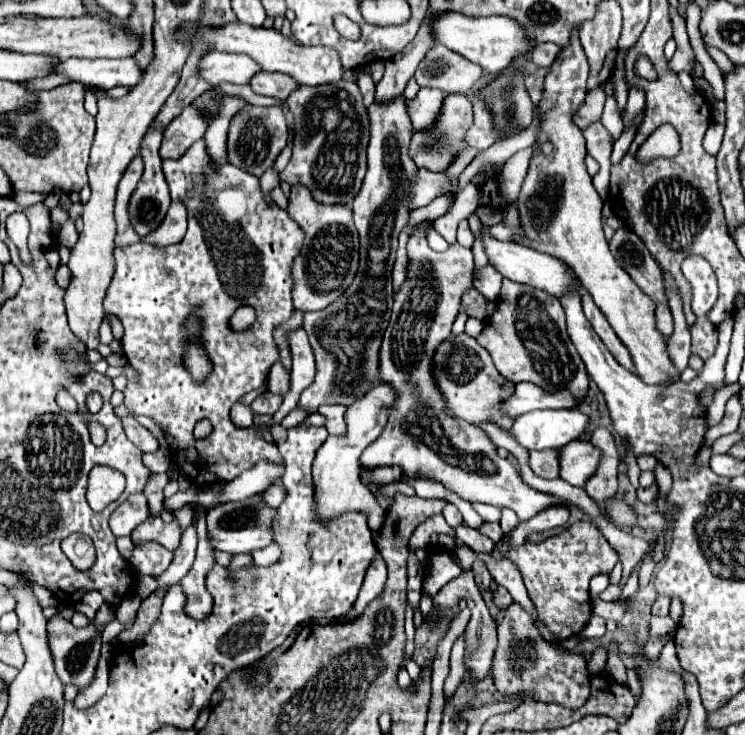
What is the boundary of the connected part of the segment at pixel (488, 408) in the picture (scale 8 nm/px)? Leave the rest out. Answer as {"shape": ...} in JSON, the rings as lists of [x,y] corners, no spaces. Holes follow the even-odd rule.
{"shape":[[[466,332],[452,334],[436,348],[432,378],[440,394],[444,394],[444,404],[448,406],[450,414],[456,414],[458,418],[464,418],[466,422],[472,424],[494,420],[504,430],[512,426],[512,418],[500,414],[498,410],[498,404],[512,394],[512,384],[504,376],[500,376],[500,372],[492,364],[488,350],[484,350],[470,334]],[[440,362],[448,362],[448,364],[442,366]]]}

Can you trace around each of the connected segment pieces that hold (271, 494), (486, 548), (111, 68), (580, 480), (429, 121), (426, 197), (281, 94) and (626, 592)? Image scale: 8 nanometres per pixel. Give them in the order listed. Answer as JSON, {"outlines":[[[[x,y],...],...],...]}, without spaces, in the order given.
{"outlines":[[[[272,484],[272,486],[264,492],[264,502],[266,502],[270,508],[278,508],[278,506],[284,502],[286,494],[288,494],[288,492],[284,490],[282,484]]],[[[464,524],[456,528],[456,534],[458,534],[458,538],[460,538],[466,546],[470,546],[470,548],[476,550],[476,552],[490,552],[490,550],[494,548],[494,542],[492,542],[488,536],[480,534],[480,532],[476,532],[474,528],[468,528],[468,526],[464,526]]],[[[70,58],[66,62],[58,62],[52,74],[64,76],[72,82],[86,84],[90,88],[110,90],[114,86],[128,86],[128,88],[136,86],[142,76],[142,70],[134,62],[134,58],[124,58],[124,60]]],[[[570,442],[560,448],[560,478],[572,486],[584,488],[590,474],[596,474],[602,452],[590,442]]],[[[420,88],[416,98],[406,100],[412,126],[416,130],[424,130],[424,128],[432,126],[440,112],[442,100],[444,100],[444,92],[436,90],[436,88]]],[[[428,170],[418,172],[418,180],[412,186],[412,204],[410,208],[428,206],[434,198],[442,196],[444,190],[450,190],[450,178],[446,174],[434,174]]],[[[260,70],[250,80],[250,88],[256,94],[274,96],[274,98],[280,98],[280,100],[286,100],[296,86],[298,86],[298,82],[292,76],[280,74],[280,72],[264,72],[264,70]]],[[[644,558],[638,562],[638,566],[632,570],[632,574],[630,574],[630,578],[628,578],[628,582],[626,582],[626,586],[624,586],[624,590],[622,590],[622,596],[618,598],[618,600],[627,599],[628,596],[632,596],[636,590],[638,590],[638,572],[640,572],[640,566],[644,564]]]]}

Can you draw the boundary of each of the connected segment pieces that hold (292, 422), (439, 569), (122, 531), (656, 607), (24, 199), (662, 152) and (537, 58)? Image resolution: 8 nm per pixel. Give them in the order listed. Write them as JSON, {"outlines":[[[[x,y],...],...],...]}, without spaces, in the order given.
{"outlines":[[[[296,408],[296,410],[292,410],[292,412],[282,420],[282,426],[284,426],[286,430],[288,430],[288,428],[292,428],[292,426],[298,426],[306,416],[308,416],[308,412],[304,412],[304,410],[298,410],[298,408]]],[[[434,548],[434,558],[430,556],[430,574],[434,576],[426,576],[424,580],[424,590],[428,594],[436,594],[446,582],[450,582],[452,578],[456,578],[456,574],[460,574],[460,568],[456,564],[456,560],[452,558],[452,554],[444,548]]],[[[134,494],[122,502],[110,516],[110,530],[114,536],[130,536],[132,530],[148,518],[148,502],[144,494]]],[[[659,595],[652,604],[651,613],[655,616],[664,617],[669,614],[671,598],[666,595]]],[[[14,192],[10,198],[16,200],[22,208],[26,208],[26,206],[36,204],[36,202],[42,202],[42,200],[46,198],[46,194],[36,194],[36,192]]],[[[660,124],[650,138],[636,152],[636,160],[640,164],[648,164],[656,158],[674,158],[680,152],[680,134],[672,124]]],[[[552,42],[540,44],[540,46],[536,46],[534,52],[532,52],[532,62],[538,64],[538,66],[548,68],[548,66],[554,62],[554,58],[558,56],[558,52],[560,52],[560,48],[558,48],[556,44],[552,44]]]]}

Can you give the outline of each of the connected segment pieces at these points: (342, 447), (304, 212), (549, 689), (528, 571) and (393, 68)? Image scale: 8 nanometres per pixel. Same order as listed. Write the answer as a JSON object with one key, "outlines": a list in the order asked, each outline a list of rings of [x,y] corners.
{"outlines":[[[[380,382],[378,386],[374,386],[364,398],[356,400],[346,410],[346,424],[348,424],[346,434],[328,436],[328,440],[316,452],[316,458],[312,464],[312,478],[314,478],[316,518],[320,518],[320,522],[328,524],[328,522],[340,518],[340,514],[362,512],[362,514],[366,514],[370,528],[378,528],[382,524],[384,510],[378,504],[376,496],[360,482],[358,458],[360,458],[362,450],[382,434],[386,420],[388,420],[388,410],[392,410],[392,406],[396,404],[396,398],[398,398],[398,392],[392,384]]],[[[296,184],[290,188],[288,214],[306,232],[300,256],[292,266],[294,308],[302,312],[322,310],[324,306],[330,306],[336,298],[340,298],[340,294],[344,294],[344,290],[352,284],[352,278],[356,276],[356,270],[358,270],[360,238],[352,222],[352,208],[316,202],[312,198],[312,192],[306,186]]],[[[512,602],[504,612],[502,622],[498,622],[498,646],[490,674],[498,692],[512,700],[530,698],[574,710],[580,708],[590,696],[586,656],[566,650],[560,642],[544,640],[532,616],[518,602]]],[[[580,520],[538,544],[526,542],[522,548],[508,548],[506,552],[506,558],[510,558],[522,572],[536,614],[556,638],[570,638],[584,630],[592,616],[590,578],[602,572],[612,572],[618,562],[618,552],[608,544],[600,530],[586,520]]],[[[424,20],[410,46],[386,62],[386,72],[376,84],[376,102],[390,102],[392,98],[404,96],[406,82],[414,76],[416,66],[422,62],[432,44],[434,38],[430,34],[428,22]]]]}

